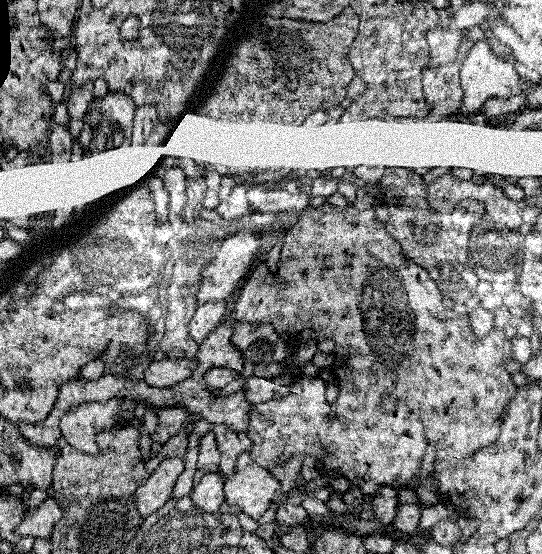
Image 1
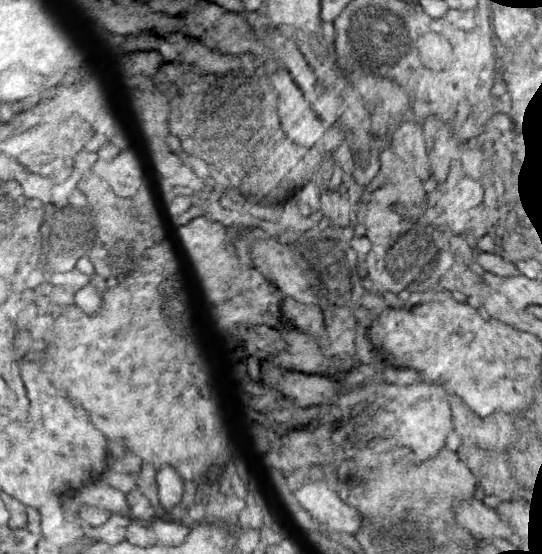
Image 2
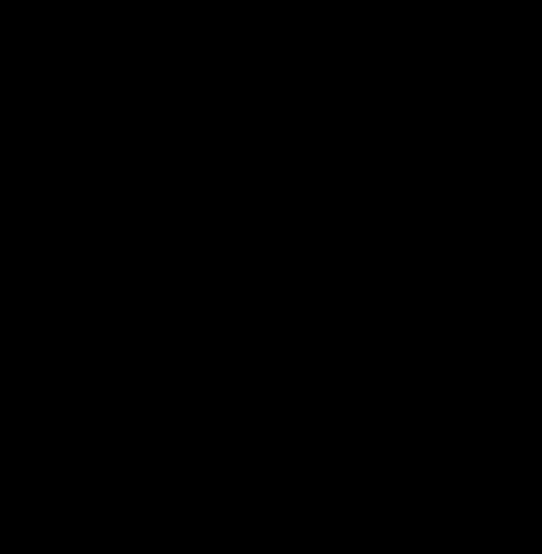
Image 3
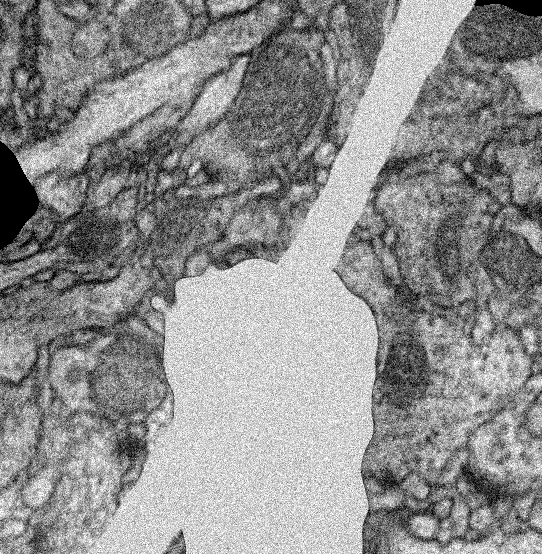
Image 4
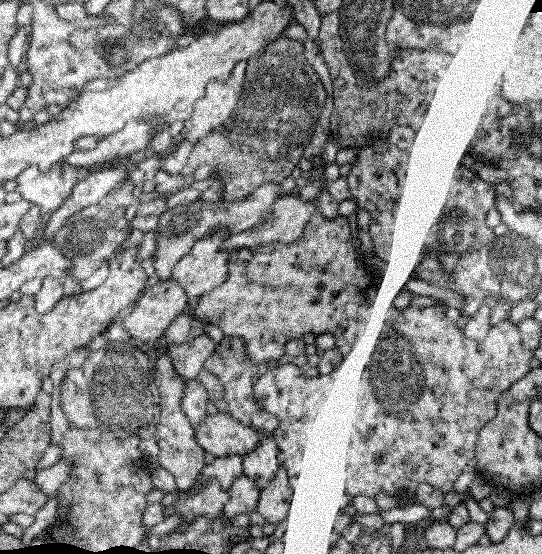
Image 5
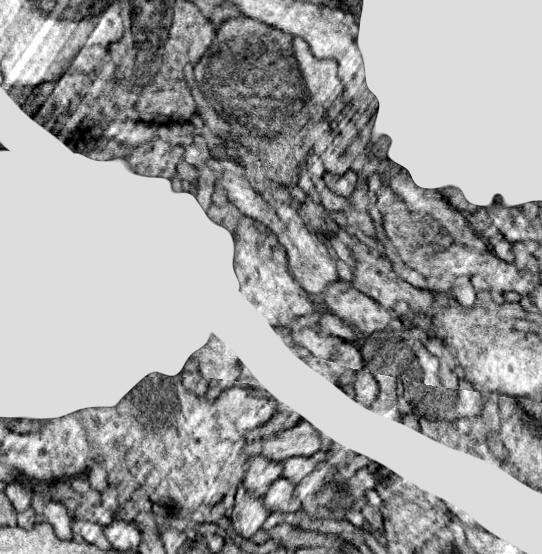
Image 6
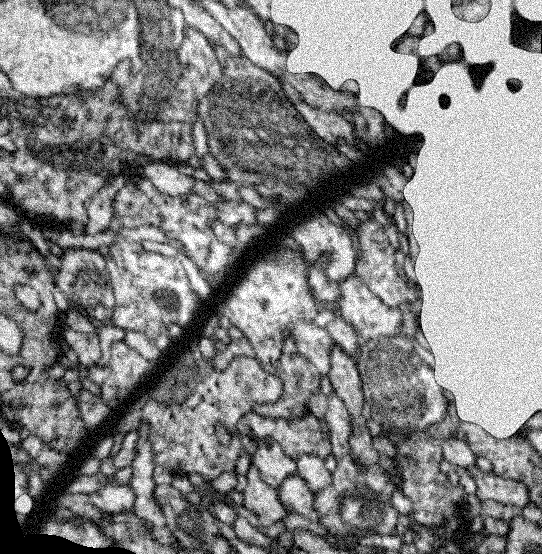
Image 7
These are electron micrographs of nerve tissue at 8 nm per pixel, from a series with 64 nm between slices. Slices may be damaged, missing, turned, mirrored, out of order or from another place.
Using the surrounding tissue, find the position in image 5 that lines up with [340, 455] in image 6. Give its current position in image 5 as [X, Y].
[189, 458]

